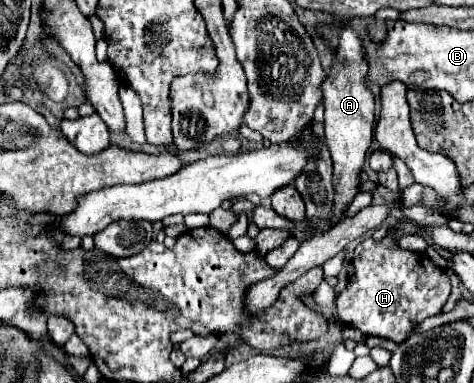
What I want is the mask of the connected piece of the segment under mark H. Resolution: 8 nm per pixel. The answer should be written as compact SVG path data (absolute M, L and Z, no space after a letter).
M395 239L361 241L361 245L357 245L355 253L353 253L353 269L355 269L355 273L349 279L347 287L337 295L337 315L345 325L355 327L355 329L363 331L365 335L375 335L375 337L383 337L383 339L401 343L411 335L411 331L421 321L441 313L443 305L449 299L451 285L449 285L447 271L437 267L425 253L401 249Z

